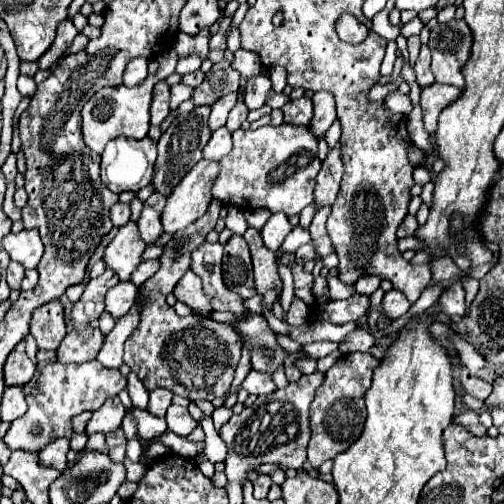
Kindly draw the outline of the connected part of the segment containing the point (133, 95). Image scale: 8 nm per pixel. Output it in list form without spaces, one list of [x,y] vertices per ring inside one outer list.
[[[170,49],[157,58],[159,63],[158,70],[153,76],[147,76],[141,84],[127,88],[127,86],[117,86],[117,88],[101,88],[99,92],[95,92],[83,106],[81,110],[81,118],[83,118],[83,140],[87,144],[87,148],[91,148],[93,152],[101,154],[105,144],[117,136],[127,136],[127,138],[135,138],[141,140],[143,136],[147,136],[149,130],[149,104],[151,104],[151,90],[153,84],[166,79],[175,72],[178,62],[178,55],[173,49]]]

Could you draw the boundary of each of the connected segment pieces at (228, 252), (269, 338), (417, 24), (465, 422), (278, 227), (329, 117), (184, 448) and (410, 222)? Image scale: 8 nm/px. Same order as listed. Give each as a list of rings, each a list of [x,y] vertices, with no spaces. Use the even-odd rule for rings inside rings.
[[[233,234],[225,244],[223,254],[223,282],[229,290],[239,294],[243,300],[255,296],[253,288],[253,266],[247,242]]]
[[[249,316],[237,326],[243,344],[251,348],[251,364],[255,370],[273,374],[283,364],[287,352],[277,344],[273,330],[269,330],[263,316]]]
[[[417,16],[417,18],[413,18],[411,22],[407,22],[407,24],[403,24],[401,26],[401,34],[405,36],[405,38],[409,38],[409,36],[417,36],[421,30],[423,30],[423,20]]]
[[[465,411],[452,418],[453,424],[461,424],[469,432],[477,437],[482,437],[487,435],[487,429],[481,424],[479,420],[479,415],[472,411]]]
[[[277,212],[277,214],[273,214],[273,216],[269,218],[269,222],[265,224],[265,228],[261,230],[261,236],[263,236],[265,246],[275,252],[291,230],[293,230],[293,226],[291,226],[291,222],[287,220],[287,216],[285,216],[283,212]]]
[[[318,91],[313,94],[311,102],[313,102],[313,118],[307,128],[319,140],[337,118],[335,100],[331,93]]]
[[[167,430],[161,438],[157,438],[157,442],[163,442],[163,444],[169,446],[173,452],[177,452],[177,454],[181,454],[181,456],[185,456],[185,458],[195,458],[195,454],[205,446],[203,442],[193,444],[193,442],[189,442],[187,438],[179,438],[179,436],[171,434],[169,430]]]
[[[407,216],[407,218],[403,220],[403,224],[399,226],[399,230],[397,230],[397,238],[413,236],[413,234],[417,232],[417,228],[419,228],[419,224],[417,224],[417,218],[415,218],[415,216]]]

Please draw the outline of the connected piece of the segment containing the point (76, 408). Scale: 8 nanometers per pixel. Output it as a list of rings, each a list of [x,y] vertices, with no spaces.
[[[59,360],[49,362],[37,378],[33,392],[27,396],[27,414],[11,422],[11,428],[3,440],[11,450],[39,452],[47,446],[47,442],[61,436],[71,436],[71,418],[75,414],[81,414],[85,410],[95,412],[107,398],[117,396],[125,386],[127,380],[119,370],[105,368],[97,360],[89,360],[83,364],[61,364]]]

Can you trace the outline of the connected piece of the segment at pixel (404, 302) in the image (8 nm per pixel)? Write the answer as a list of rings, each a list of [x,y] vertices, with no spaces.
[[[389,290],[389,292],[385,292],[385,298],[383,298],[383,302],[381,302],[381,310],[383,310],[383,314],[387,316],[387,318],[391,318],[391,320],[395,320],[395,318],[399,318],[399,316],[403,316],[407,310],[409,310],[409,300],[403,296],[403,292],[399,292],[399,290]]]

